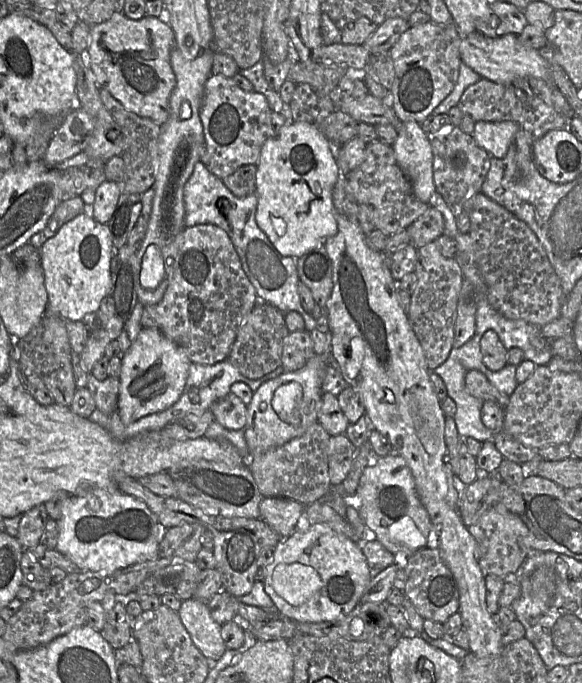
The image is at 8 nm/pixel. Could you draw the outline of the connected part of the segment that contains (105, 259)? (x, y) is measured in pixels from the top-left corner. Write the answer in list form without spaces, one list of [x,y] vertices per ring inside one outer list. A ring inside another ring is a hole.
[[[90,208],[90,214],[88,214],[87,212],[83,212],[77,215],[75,218],[65,223],[53,237],[49,238],[48,240],[44,242],[44,244],[41,246],[41,249],[40,249],[41,266],[43,269],[45,287],[48,294],[48,305],[49,305],[49,308],[54,313],[56,313],[65,321],[76,322],[76,321],[83,321],[84,319],[88,319],[89,317],[93,316],[98,311],[101,303],[106,298],[111,286],[110,266],[111,266],[111,260],[113,257],[113,248],[114,248],[114,245],[111,240],[111,234],[110,234],[108,226],[106,224],[100,224],[92,218],[91,208]]]

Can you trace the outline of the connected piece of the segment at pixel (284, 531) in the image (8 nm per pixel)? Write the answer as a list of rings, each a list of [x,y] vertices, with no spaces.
[[[263,497],[260,503],[261,519],[264,520],[281,538],[292,535],[305,513],[302,503],[278,497]]]

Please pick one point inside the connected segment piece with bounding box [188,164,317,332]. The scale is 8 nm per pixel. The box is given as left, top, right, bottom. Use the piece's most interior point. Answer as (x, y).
(274, 276)

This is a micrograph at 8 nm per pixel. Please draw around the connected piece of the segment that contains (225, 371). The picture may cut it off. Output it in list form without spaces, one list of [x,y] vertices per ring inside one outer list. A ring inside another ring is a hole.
[[[224,360],[212,365],[192,363],[189,369],[186,385],[180,398],[169,408],[154,414],[144,416],[129,425],[125,425],[121,421],[121,418],[117,411],[111,414],[105,414],[98,408],[96,408],[92,412],[89,419],[104,428],[113,438],[117,440],[126,440],[142,433],[159,432],[168,424],[182,419],[189,414],[203,413],[204,411],[210,409],[210,406],[216,400],[231,393],[230,388],[234,383],[242,382],[248,385],[253,391],[256,391],[264,382],[277,378],[283,373],[285,373],[284,369],[282,367],[279,367],[262,378],[249,379],[242,375],[238,371],[238,369],[236,369],[228,360]]]

